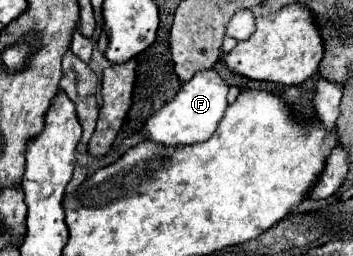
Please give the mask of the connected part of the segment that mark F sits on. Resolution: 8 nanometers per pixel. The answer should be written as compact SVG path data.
M214 68L194 72L194 76L182 84L174 100L162 106L156 114L152 114L142 130L148 140L156 140L166 146L174 144L186 146L186 144L196 144L200 140L208 140L208 136L212 136L212 132L218 128L228 108L226 94L228 94L228 84L220 78L220 74Z

